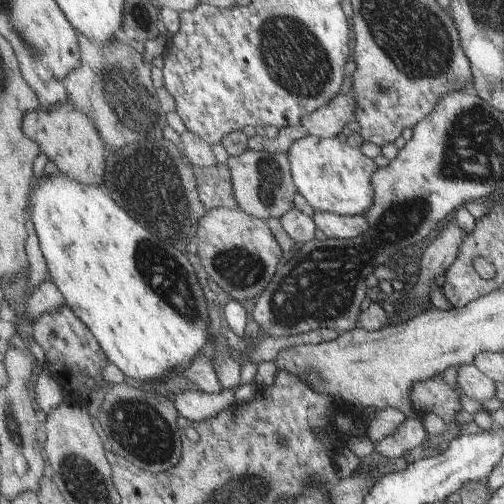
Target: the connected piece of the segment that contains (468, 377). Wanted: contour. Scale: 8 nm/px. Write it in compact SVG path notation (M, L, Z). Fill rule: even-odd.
M460 365L456 370L456 384L467 398L479 403L483 400L492 403L494 396L493 381L481 374L475 365Z

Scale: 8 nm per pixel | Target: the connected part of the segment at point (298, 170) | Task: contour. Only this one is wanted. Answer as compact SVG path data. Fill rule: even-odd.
M307 134L293 141L287 154L298 192L314 210L340 215L362 215L371 208L374 196L371 176L375 164L346 141L341 142L337 137Z

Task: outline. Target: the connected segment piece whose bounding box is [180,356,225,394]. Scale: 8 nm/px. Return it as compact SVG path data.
M199 356L189 365L182 368L181 375L183 378L191 381L199 389L208 393L222 393L225 391L224 386L219 380L216 368L214 367L215 359Z

